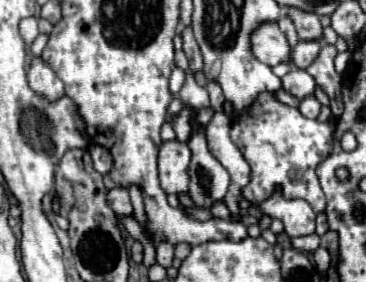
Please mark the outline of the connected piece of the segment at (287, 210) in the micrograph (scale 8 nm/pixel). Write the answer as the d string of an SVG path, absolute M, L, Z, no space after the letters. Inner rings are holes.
M273 195L263 203L249 203L249 201L241 201L241 209L249 209L249 207L259 207L265 215L273 217L273 219L281 219L285 225L285 233L289 237L303 237L303 235L311 235L315 233L315 213L311 209L311 205L303 199L293 199L287 201L281 195Z

